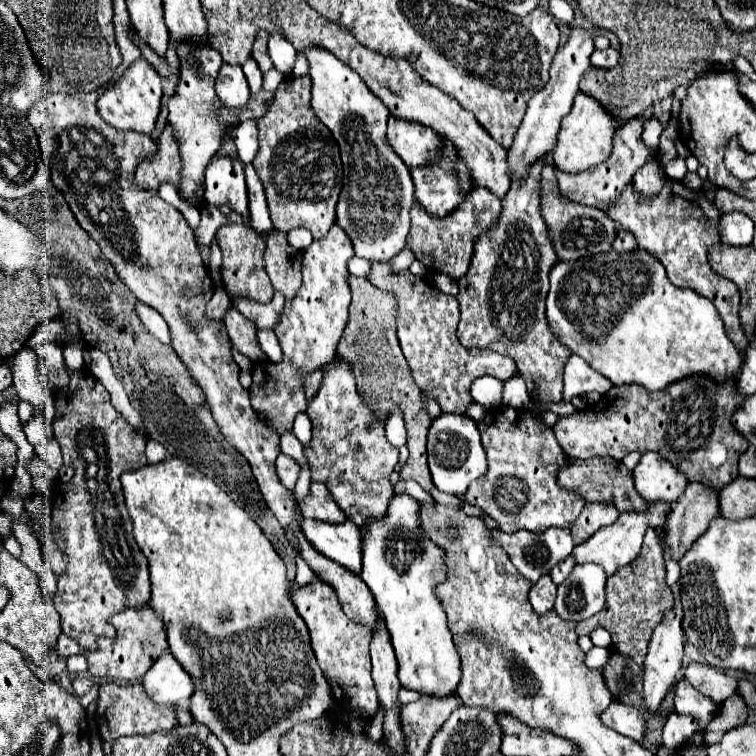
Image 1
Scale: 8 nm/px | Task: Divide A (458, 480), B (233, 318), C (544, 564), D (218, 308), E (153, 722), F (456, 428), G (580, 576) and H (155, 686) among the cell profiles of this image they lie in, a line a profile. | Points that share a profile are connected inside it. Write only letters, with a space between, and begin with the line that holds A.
A F
B
C
D
E
G
H

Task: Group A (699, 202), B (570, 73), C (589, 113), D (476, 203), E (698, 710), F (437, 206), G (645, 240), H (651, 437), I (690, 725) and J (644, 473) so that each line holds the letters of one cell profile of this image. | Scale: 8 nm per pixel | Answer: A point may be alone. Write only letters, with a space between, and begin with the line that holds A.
A G
B
C
D
E
F
H
I
J

